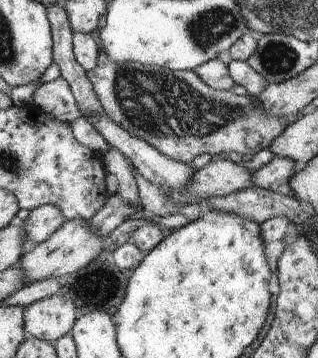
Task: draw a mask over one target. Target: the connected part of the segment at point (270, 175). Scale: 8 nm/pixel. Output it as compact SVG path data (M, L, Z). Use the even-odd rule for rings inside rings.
M274 157L270 163L253 171L252 183L264 190L277 191L284 183L289 182L299 166L292 159Z

